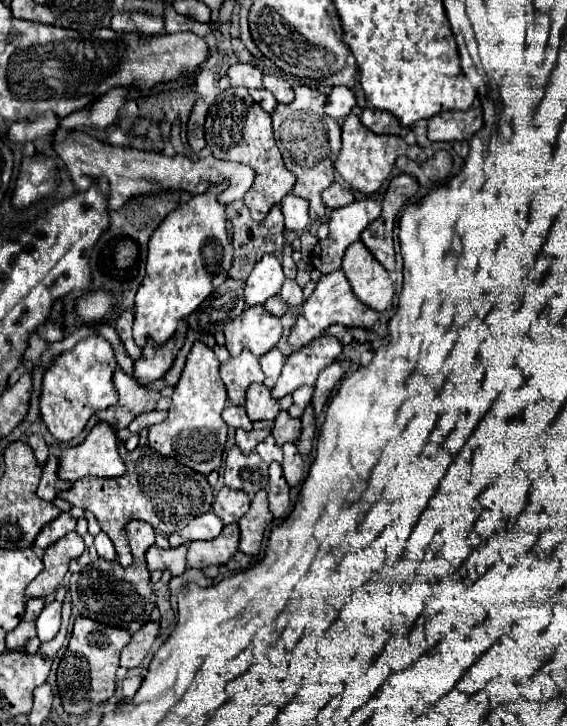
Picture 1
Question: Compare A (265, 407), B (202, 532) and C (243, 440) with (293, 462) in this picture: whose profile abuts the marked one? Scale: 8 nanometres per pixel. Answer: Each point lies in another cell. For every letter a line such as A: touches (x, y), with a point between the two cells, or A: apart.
A: apart
B: apart
C: apart

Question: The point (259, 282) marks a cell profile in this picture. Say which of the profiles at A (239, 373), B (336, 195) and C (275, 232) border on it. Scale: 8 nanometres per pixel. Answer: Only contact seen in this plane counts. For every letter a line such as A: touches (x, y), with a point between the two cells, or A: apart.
A: apart
B: apart
C: touches (259, 261)

